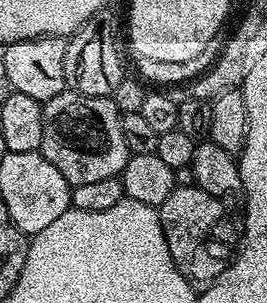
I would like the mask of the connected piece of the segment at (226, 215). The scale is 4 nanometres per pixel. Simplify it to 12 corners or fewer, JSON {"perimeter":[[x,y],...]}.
{"perimeter":[[199,186],[157,207],[176,268],[209,284],[234,261],[240,222]]}

